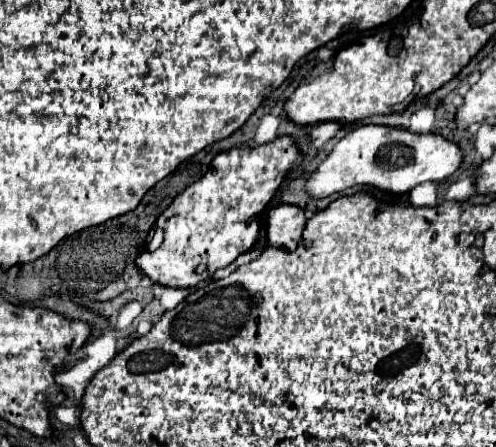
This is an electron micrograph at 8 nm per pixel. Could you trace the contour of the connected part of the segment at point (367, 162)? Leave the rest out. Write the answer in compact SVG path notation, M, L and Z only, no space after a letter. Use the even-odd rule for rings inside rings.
M362 125L336 143L326 161L322 161L322 165L308 179L306 191L312 197L328 197L348 187L370 185L400 195L420 183L442 181L450 177L454 171L458 171L462 159L462 149L440 133L418 135L400 127Z

